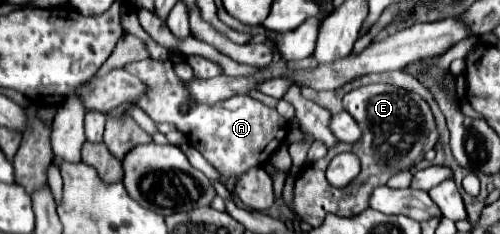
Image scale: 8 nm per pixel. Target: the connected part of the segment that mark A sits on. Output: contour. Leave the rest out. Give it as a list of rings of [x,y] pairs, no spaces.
[[[133,61],[127,63],[125,69],[135,77],[143,79],[153,91],[143,95],[137,105],[155,121],[155,123],[171,123],[181,133],[193,141],[193,147],[219,171],[221,183],[227,187],[229,193],[235,193],[235,185],[239,177],[253,169],[265,165],[275,149],[287,139],[287,121],[277,113],[277,109],[263,105],[257,99],[247,95],[235,95],[227,101],[217,103],[215,107],[197,105],[189,99],[187,89],[181,85],[179,77],[173,71],[171,61]]]

